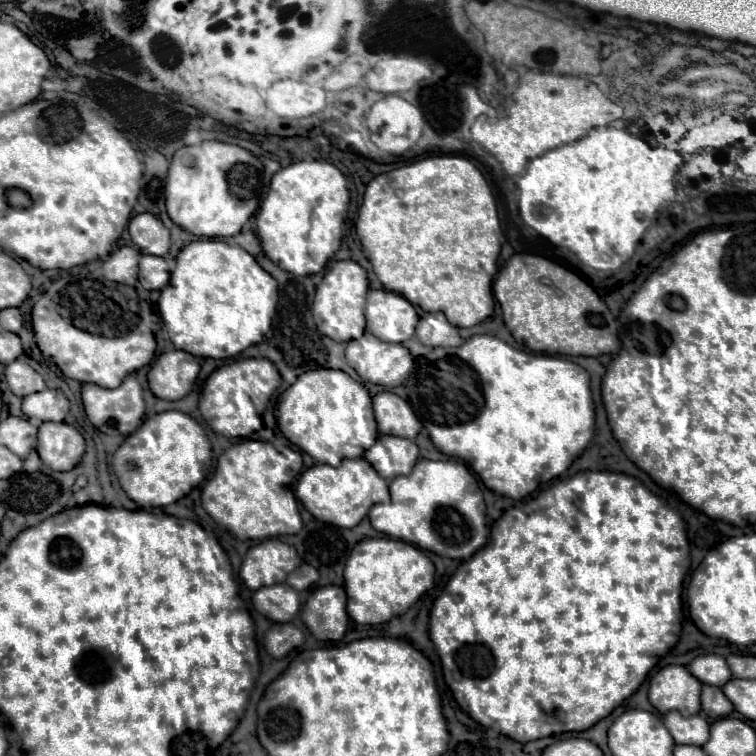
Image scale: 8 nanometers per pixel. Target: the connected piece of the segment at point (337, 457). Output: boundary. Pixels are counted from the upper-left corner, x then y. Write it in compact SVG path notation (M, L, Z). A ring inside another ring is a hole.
M318 368L304 372L278 398L278 428L282 410L282 434L316 462L338 466L344 458L362 458L374 446L378 428L366 386L342 370Z

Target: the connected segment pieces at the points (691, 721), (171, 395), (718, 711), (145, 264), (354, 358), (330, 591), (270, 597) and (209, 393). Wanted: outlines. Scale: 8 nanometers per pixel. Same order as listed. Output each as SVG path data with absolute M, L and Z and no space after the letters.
M668 712L664 716L664 726L670 730L676 744L702 746L708 740L708 720L700 714L682 716L678 712Z
M184 350L160 354L148 370L148 384L154 396L162 400L180 400L188 396L198 378L198 360Z
M702 686L702 714L710 720L726 718L734 710L732 702L716 686Z
M142 254L139 260L138 278L146 290L160 290L170 280L171 259Z
M366 332L346 346L346 360L364 382L386 388L400 386L412 370L412 354L402 344L388 344Z
M330 584L314 590L302 608L302 622L318 640L342 640L350 622L344 588Z
M274 584L260 588L254 598L254 608L272 622L290 622L300 610L298 592L288 584Z
M241 358L218 368L205 381L202 396L199 397L198 409L204 423L226 438L251 439L252 434L266 427L262 421L262 414L266 410L270 396L278 388L280 380L276 376L280 376L276 366L265 358Z

